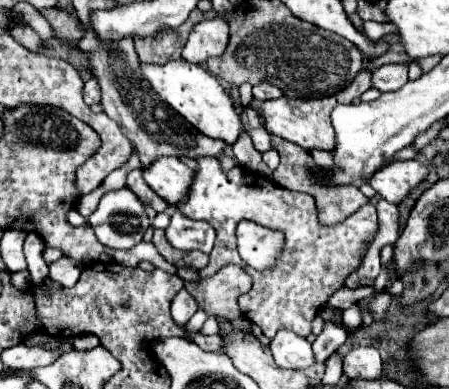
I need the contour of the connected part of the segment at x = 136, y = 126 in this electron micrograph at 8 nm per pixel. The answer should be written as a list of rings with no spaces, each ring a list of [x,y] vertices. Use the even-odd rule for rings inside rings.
[[[89,30],[81,38],[79,48],[91,54],[91,74],[99,80],[103,92],[101,106],[105,114],[121,126],[123,134],[137,148],[143,168],[159,156],[219,156],[227,148],[223,140],[211,140],[209,136],[203,136],[183,116],[171,110],[149,84],[137,84],[137,80],[143,80],[143,76],[139,72],[139,58],[131,38],[125,38],[115,44],[101,44]]]

